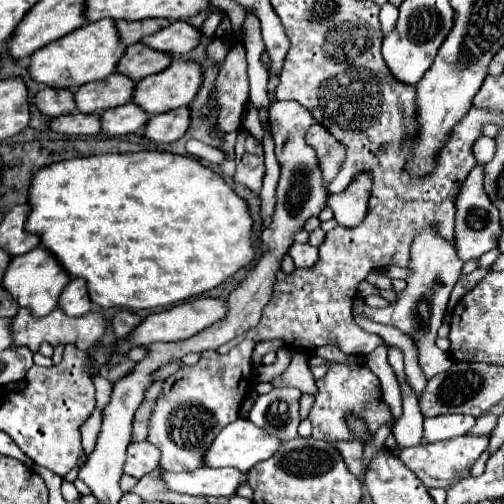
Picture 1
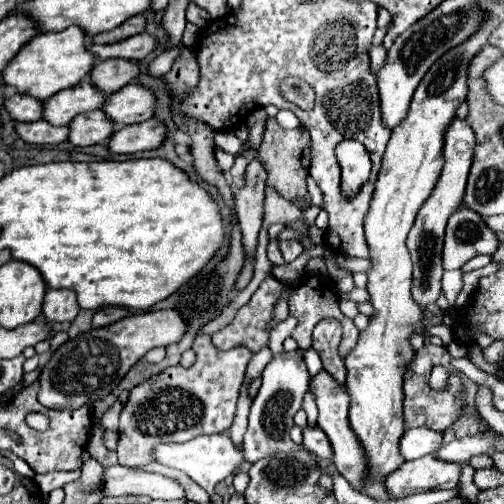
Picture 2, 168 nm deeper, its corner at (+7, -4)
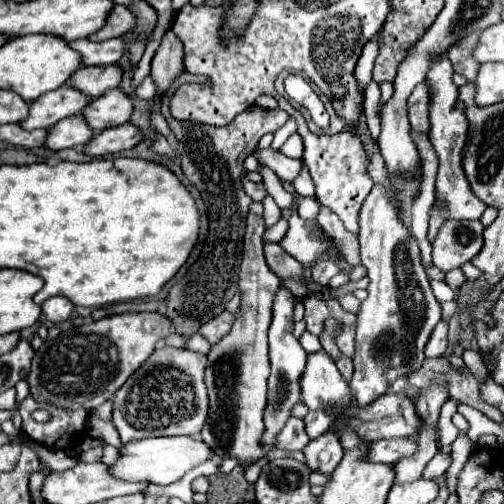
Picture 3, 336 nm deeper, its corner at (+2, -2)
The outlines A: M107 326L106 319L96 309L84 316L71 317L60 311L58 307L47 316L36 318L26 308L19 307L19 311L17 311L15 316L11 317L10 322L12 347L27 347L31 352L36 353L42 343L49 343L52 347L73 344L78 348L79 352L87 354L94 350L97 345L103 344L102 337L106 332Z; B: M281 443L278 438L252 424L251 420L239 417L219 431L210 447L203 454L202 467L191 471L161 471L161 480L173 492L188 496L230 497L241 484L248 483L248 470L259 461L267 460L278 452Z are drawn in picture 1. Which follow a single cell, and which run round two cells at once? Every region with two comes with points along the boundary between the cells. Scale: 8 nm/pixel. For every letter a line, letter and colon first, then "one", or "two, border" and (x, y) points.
A: one
B: two, border (202, 466), (230, 466), (247, 473)

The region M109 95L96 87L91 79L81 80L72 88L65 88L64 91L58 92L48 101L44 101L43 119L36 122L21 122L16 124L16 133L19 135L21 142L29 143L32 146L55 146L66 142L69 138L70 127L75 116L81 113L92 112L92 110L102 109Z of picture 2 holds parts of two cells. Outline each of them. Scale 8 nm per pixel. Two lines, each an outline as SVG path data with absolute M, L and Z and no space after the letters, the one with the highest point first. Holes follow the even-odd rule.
M91 79L81 80L44 101L43 119L54 126L69 126L75 116L102 109L109 95L96 87Z
M48 120L21 122L16 124L16 133L21 142L32 146L55 146L66 142L69 138L69 126L54 126Z

